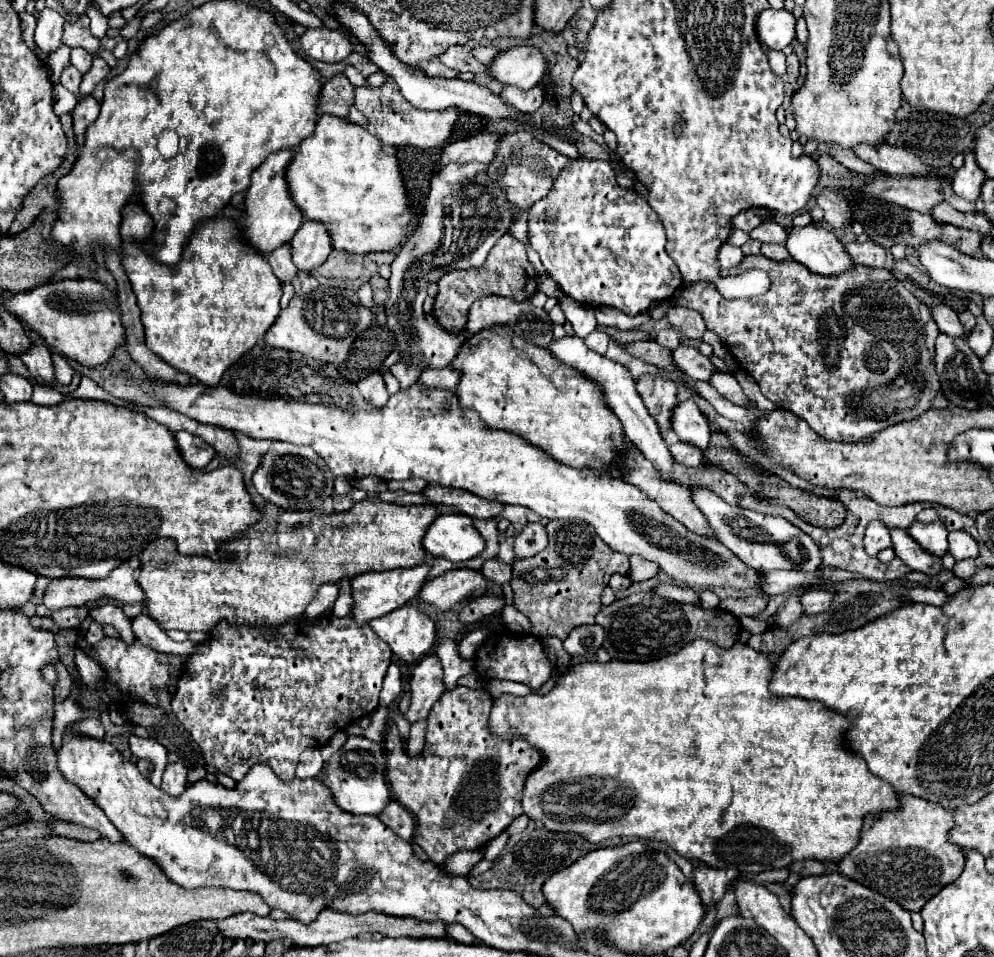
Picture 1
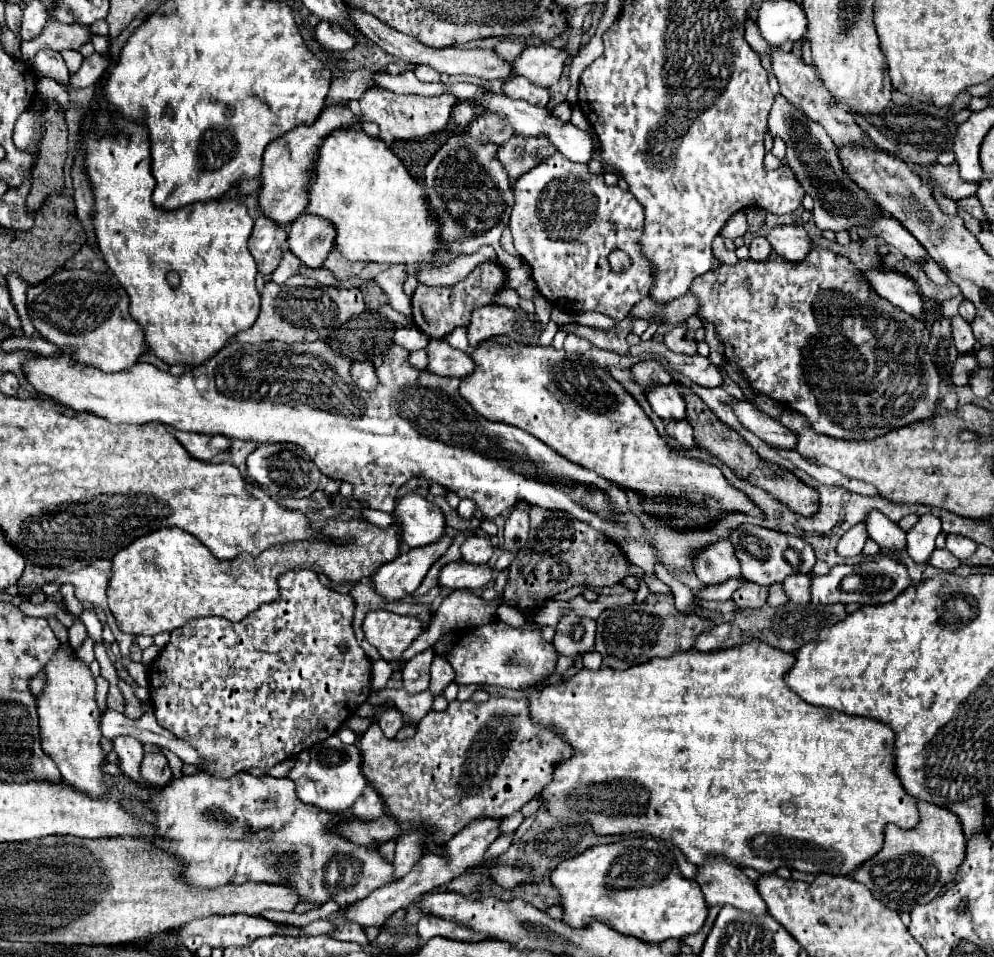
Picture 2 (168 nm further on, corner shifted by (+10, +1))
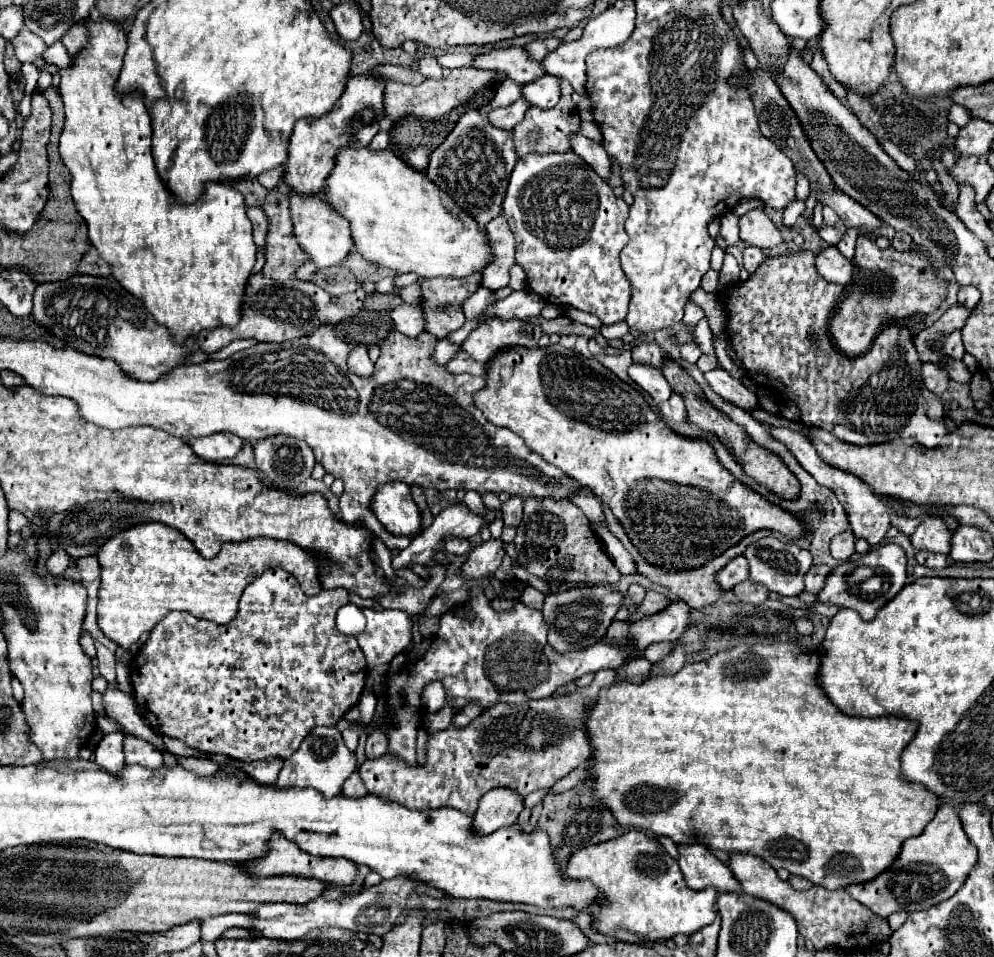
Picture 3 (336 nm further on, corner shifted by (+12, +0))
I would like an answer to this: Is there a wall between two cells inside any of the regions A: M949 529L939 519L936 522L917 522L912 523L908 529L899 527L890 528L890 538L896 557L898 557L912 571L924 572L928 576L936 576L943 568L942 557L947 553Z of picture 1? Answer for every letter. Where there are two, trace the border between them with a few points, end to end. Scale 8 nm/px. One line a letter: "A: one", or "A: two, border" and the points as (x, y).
A: two, border (907, 529), (906, 531), (925, 551), (937, 555), (941, 559)

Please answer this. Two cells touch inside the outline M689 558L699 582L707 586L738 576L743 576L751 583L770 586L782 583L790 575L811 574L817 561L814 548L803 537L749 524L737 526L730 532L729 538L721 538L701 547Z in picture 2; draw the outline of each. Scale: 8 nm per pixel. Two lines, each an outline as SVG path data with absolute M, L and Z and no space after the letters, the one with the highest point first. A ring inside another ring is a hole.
M749 524L737 526L730 532L729 541L733 543L741 576L758 585L770 586L774 583L782 583L790 575L798 573L811 574L817 561L814 548L803 537L780 533L766 527Z
M721 538L701 547L689 558L696 577L704 585L712 586L741 576L740 564L729 538Z

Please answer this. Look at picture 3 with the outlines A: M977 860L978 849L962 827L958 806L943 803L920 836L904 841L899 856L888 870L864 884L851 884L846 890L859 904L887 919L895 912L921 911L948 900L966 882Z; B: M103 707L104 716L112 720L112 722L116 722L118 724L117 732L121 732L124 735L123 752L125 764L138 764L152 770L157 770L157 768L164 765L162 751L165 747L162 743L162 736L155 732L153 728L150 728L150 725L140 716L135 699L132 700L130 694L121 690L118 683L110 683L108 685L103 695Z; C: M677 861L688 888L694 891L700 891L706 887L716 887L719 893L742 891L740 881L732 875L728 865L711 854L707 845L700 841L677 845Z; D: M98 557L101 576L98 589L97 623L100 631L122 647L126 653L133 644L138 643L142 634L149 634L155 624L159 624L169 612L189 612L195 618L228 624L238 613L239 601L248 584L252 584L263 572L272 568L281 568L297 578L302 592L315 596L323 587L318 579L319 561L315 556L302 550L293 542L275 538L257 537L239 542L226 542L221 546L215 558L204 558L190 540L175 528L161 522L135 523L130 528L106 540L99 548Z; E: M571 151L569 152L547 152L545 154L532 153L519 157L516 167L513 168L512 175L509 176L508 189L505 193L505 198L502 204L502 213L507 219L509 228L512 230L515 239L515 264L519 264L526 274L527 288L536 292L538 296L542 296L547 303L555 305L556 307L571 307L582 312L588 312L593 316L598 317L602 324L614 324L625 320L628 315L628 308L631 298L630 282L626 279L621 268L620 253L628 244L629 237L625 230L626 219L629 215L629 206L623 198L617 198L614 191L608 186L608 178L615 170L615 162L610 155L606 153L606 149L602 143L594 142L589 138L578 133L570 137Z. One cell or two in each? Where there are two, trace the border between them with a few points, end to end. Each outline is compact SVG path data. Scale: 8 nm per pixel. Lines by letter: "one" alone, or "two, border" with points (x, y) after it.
A: one
B: two, border (124, 735), (130, 733), (142, 737), (161, 751)
C: one
D: one
E: two, border (570, 151), (573, 151), (586, 162), (606, 183)

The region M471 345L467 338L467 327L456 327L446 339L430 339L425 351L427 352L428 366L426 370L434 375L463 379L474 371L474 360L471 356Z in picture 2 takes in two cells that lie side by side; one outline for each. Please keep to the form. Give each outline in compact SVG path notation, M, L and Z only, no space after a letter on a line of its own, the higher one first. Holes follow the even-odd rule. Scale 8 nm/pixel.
M456 327L446 338L447 343L454 349L467 351L471 348L467 338L467 327Z
M430 339L425 351L428 366L426 370L434 375L463 379L474 371L471 350L454 349L446 339Z

